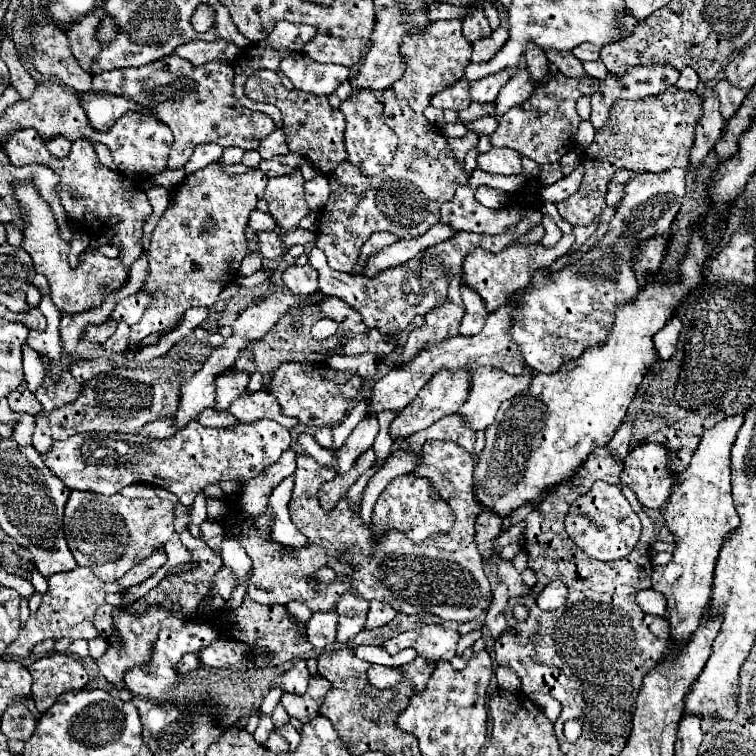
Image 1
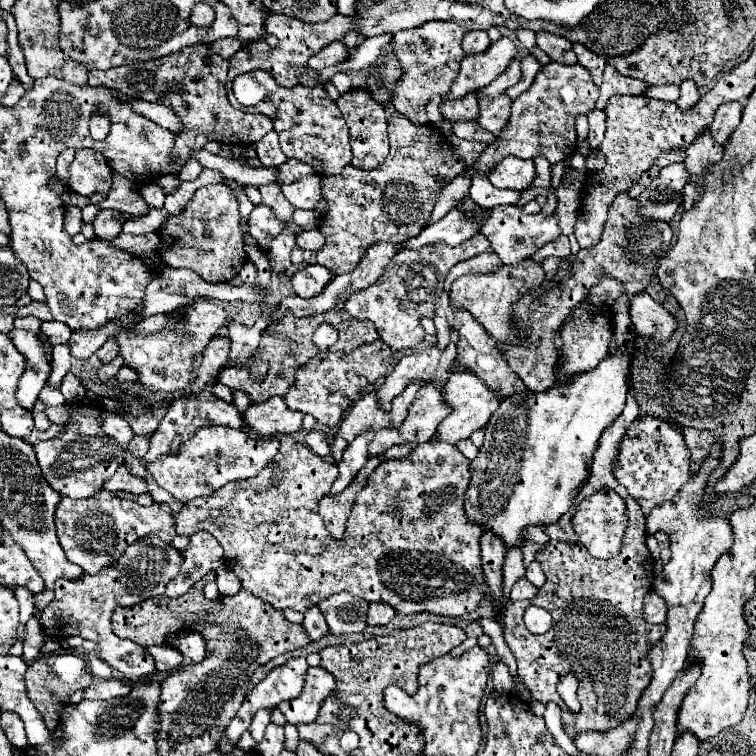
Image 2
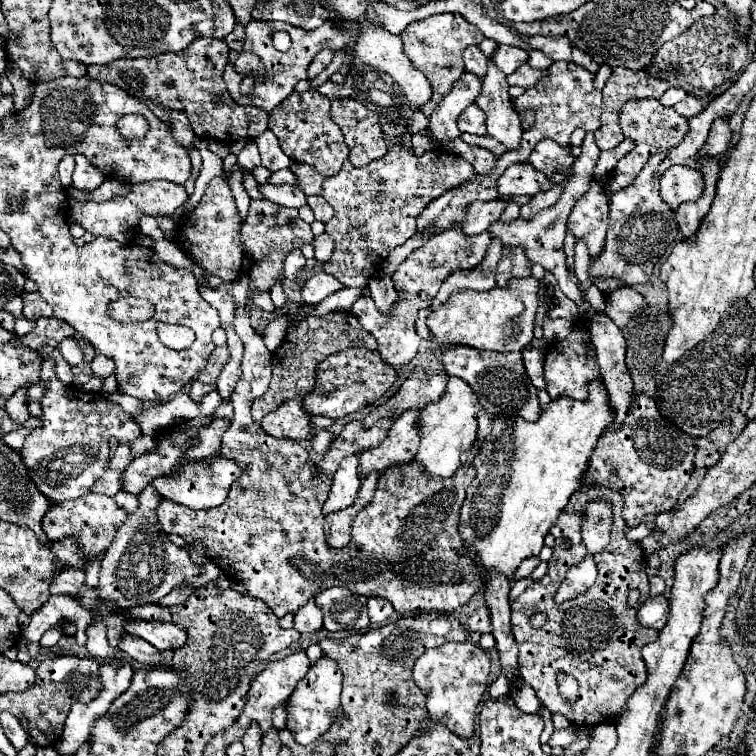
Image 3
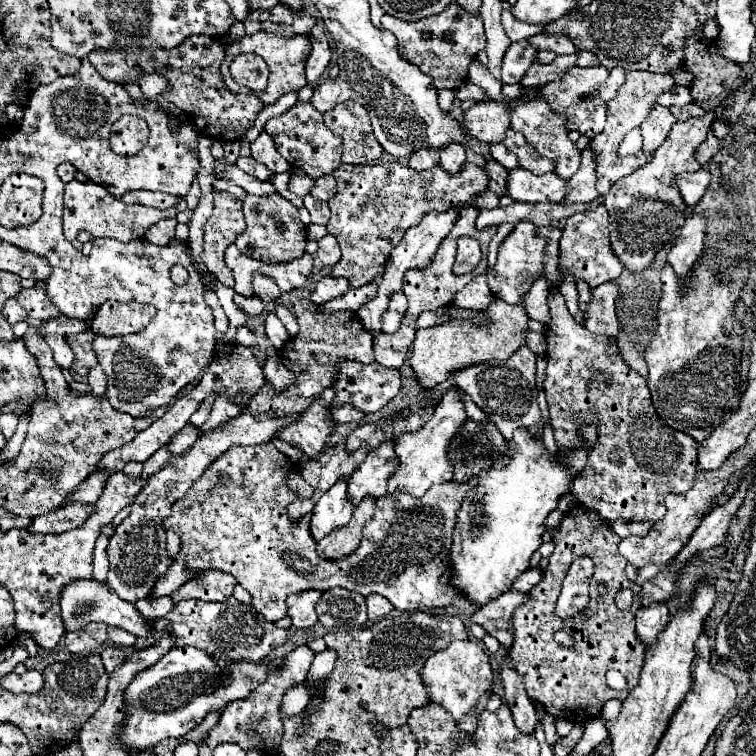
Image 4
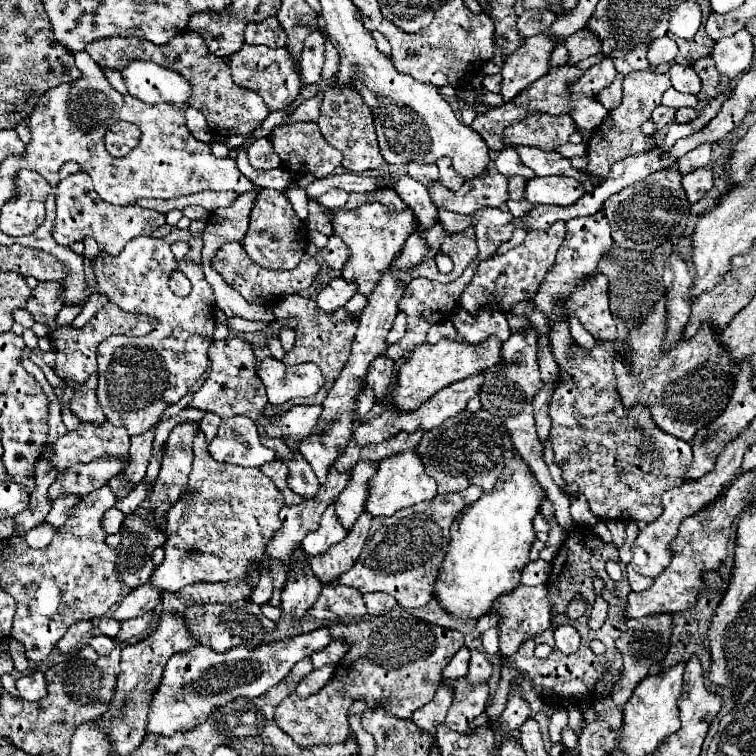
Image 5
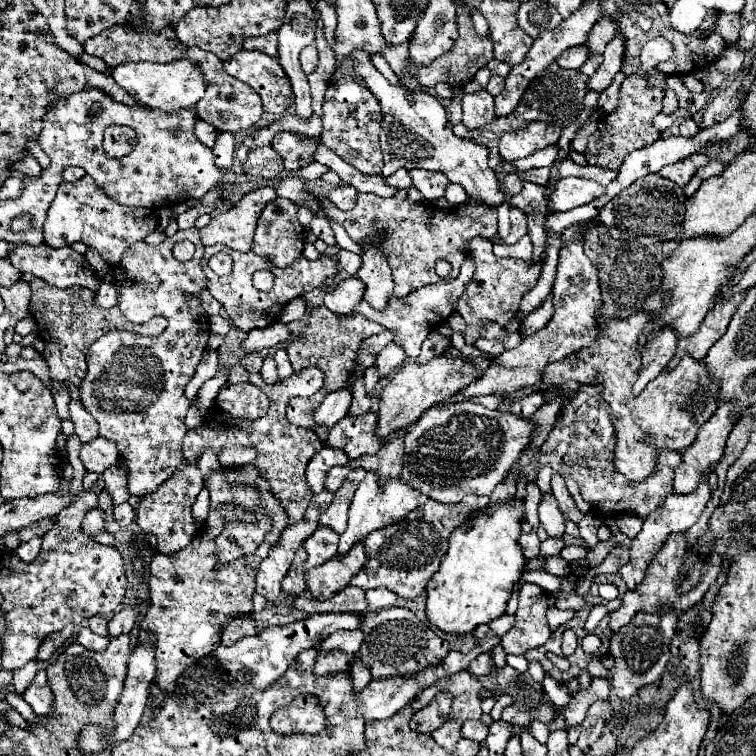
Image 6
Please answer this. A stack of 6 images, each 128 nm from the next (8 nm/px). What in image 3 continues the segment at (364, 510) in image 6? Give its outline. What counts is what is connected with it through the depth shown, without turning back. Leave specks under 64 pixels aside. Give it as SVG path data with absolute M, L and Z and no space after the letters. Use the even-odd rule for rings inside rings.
M450 378L448 388L442 394L438 402L430 402L420 412L420 426L422 426L422 438L420 448L416 454L416 460L424 464L426 472L430 476L452 476L456 472L456 466L460 466L460 454L474 446L476 442L476 416L482 412L482 404L478 402L478 396L472 392L470 384L466 384L460 378Z

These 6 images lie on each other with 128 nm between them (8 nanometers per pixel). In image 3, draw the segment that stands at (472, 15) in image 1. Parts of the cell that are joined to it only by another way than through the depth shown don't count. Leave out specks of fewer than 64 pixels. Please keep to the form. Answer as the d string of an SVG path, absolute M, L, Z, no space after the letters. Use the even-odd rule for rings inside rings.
M474 44L474 46L468 46L462 54L464 58L464 64L466 64L466 70L472 72L472 74L480 74L484 76L486 74L486 68L488 68L488 56Z

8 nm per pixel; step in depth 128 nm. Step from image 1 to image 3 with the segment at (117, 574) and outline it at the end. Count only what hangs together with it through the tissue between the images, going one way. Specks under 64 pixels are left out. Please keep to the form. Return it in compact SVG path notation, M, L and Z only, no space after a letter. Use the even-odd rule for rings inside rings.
M88 494L80 500L64 500L60 504L52 504L52 508L44 516L44 532L50 536L50 540L64 540L74 538L76 546L82 550L84 564L92 564L98 554L104 554L112 540L116 538L118 528L128 520L128 512L116 504L112 496L104 494Z

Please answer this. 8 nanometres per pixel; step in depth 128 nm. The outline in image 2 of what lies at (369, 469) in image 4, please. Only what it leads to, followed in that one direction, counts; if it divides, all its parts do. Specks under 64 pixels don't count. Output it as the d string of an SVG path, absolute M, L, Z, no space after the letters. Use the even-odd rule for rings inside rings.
M424 384L412 402L406 420L396 428L382 428L374 434L372 444L368 446L370 456L380 456L392 444L404 442L426 442L434 436L436 426L452 412L444 402L442 388L436 384Z

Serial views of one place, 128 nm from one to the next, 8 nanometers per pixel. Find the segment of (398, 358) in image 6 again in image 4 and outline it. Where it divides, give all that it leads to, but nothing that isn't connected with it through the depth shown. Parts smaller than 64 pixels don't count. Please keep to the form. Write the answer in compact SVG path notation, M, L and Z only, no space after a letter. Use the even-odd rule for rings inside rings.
M340 360L336 364L336 376L334 376L332 388L336 390L336 396L330 402L330 406L326 406L328 410L350 404L350 406L354 406L362 412L378 412L382 406L386 406L398 394L400 372L388 370L388 368L384 368L382 364L376 364L376 362L362 364L362 362L356 362L356 360Z

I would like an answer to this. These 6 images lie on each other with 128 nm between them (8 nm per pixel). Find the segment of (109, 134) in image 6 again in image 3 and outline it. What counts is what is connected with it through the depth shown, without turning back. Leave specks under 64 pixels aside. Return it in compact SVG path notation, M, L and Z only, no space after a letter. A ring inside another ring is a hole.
M130 114L130 116L124 116L122 120L118 120L118 128L120 128L120 134L126 138L140 138L146 134L148 124L146 124L144 116Z

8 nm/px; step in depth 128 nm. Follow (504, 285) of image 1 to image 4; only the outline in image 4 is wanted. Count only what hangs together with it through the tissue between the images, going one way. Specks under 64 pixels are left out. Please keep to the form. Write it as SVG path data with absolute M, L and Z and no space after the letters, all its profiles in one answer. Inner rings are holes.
M494 298L486 310L480 310L482 324L474 320L448 318L444 324L432 328L420 328L412 346L410 364L424 388L432 388L444 382L452 370L460 370L486 360L506 360L522 344L526 344L526 332L530 330L530 316L522 304L508 304Z

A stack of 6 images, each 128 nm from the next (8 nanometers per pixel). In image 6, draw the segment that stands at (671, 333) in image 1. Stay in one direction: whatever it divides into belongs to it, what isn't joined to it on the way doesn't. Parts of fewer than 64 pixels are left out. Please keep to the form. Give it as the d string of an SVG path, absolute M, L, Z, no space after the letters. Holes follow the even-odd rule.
M574 240L574 244L568 244L568 248L560 250L560 266L558 266L556 280L552 286L552 304L554 304L554 314L540 332L522 338L522 342L516 348L504 350L500 356L494 358L490 368L484 372L484 376L470 382L458 394L450 396L444 404L464 402L478 394L516 392L520 388L534 386L536 382L540 382L542 372L548 364L560 362L564 356L570 356L572 352L578 352L580 348L590 346L596 340L598 336L596 328L600 326L598 310L602 308L602 298L600 298L600 288L598 288L598 270L584 254L580 240ZM368 412L366 416L358 418L344 416L344 420L340 420L336 428L332 428L332 434L328 436L326 444L332 448L342 448L348 454L348 458L358 458L362 454L376 454L384 444L388 444L394 438L404 438L404 434L408 432L406 428L396 430L388 438L380 440L376 428L378 416L374 412Z

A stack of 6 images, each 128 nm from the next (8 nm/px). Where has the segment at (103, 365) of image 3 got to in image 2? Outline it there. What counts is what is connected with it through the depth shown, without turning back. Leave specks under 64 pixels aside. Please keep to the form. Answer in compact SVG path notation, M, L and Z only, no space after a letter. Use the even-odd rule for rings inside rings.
M108 338L108 340L104 342L104 346L102 346L96 354L100 356L102 362L110 362L110 360L114 360L114 358L120 354L120 346L116 344L114 338Z

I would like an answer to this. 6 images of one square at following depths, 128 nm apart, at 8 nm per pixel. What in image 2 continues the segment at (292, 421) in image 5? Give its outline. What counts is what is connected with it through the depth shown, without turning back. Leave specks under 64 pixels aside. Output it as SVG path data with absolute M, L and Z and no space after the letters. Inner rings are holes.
M146 536L144 540L132 544L132 548L128 548L128 552L116 564L112 564L112 568L106 568L96 576L82 574L76 580L60 578L54 584L54 600L44 608L40 616L42 632L48 638L80 636L84 640L94 640L96 654L106 660L110 668L118 670L130 686L144 684L158 672L154 666L154 658L144 646L132 640L118 638L110 628L110 614L118 604L132 606L134 600L164 594L166 584L178 574L180 564L182 556L178 550L162 542L158 536Z

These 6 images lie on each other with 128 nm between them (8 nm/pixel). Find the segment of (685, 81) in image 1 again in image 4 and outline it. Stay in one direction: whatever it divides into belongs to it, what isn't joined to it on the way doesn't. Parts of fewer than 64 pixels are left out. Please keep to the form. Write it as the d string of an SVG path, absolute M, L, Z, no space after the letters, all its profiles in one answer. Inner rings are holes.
M690 102L690 104L686 104L686 106L672 106L670 110L672 110L672 114L674 114L680 122L684 122L684 120L688 120L688 118L694 118L694 116L704 116L704 108L702 108L700 104L696 104L696 102Z

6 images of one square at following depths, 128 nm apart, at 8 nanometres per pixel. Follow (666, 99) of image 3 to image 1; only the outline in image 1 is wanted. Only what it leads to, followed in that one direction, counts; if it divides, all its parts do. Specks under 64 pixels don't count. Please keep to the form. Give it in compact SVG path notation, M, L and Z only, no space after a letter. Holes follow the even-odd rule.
M652 64L628 68L624 74L608 72L606 80L600 82L600 88L592 94L592 124L598 128L604 126L610 106L620 100L640 100L644 96L660 94L668 86L676 84L680 72L670 64Z

